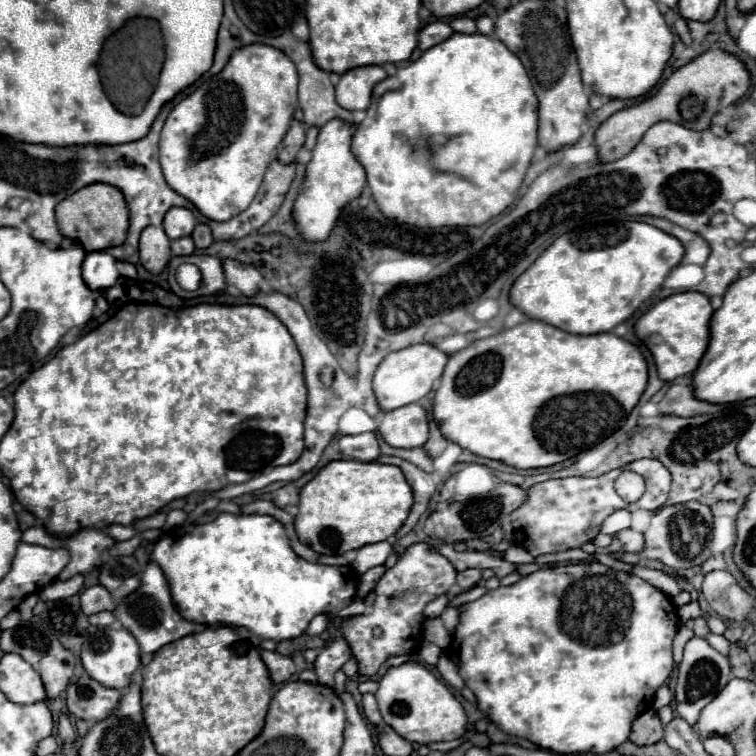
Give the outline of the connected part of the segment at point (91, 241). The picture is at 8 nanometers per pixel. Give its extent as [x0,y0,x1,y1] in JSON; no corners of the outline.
[57,183,129,251]

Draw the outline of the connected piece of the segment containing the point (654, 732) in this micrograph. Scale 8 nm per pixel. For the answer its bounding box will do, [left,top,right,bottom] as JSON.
[629,709,663,745]

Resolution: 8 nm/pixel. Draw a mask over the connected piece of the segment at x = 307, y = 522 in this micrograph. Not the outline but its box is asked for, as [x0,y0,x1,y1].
[295,459,413,555]

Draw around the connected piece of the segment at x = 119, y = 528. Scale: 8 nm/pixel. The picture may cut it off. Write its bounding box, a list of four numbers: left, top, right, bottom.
[105,525,136,541]

